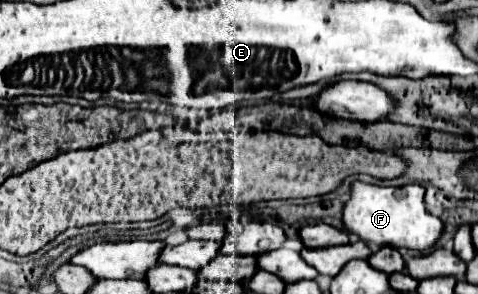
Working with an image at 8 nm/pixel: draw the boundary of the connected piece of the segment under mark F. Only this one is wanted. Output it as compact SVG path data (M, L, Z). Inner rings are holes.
M355 182L351 186L351 200L343 208L343 222L347 230L357 234L363 242L425 252L431 250L441 238L443 222L427 212L423 196L425 196L425 188L421 184L385 188L385 186Z

